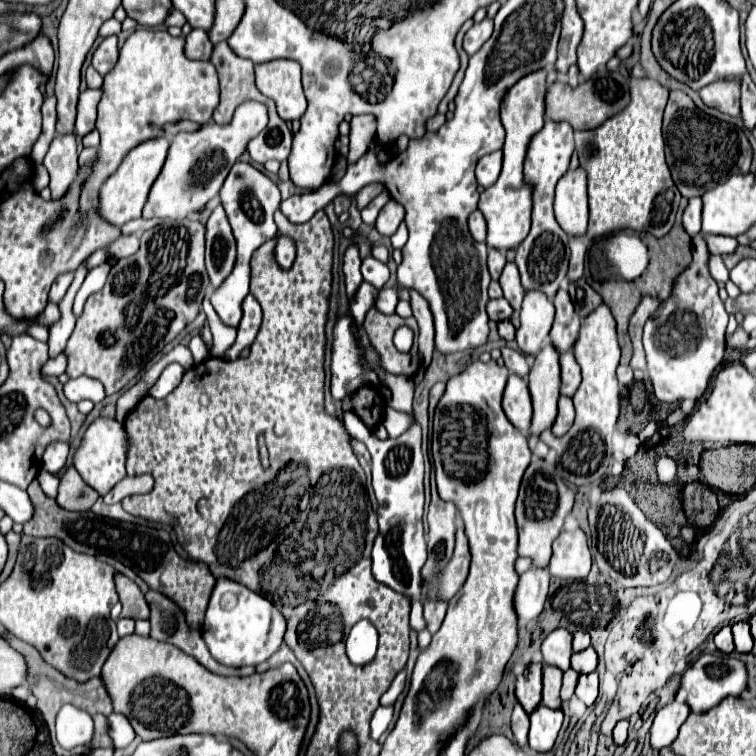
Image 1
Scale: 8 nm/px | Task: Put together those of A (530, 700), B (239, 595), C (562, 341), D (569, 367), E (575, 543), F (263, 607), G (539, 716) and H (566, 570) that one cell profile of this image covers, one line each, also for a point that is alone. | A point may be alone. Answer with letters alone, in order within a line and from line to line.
A
B F
C
D
E H
G

